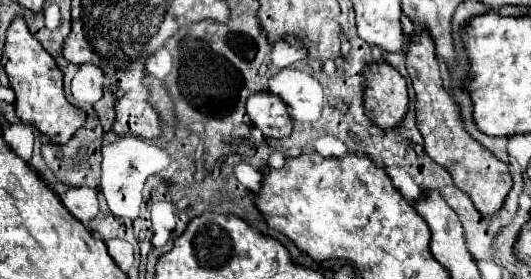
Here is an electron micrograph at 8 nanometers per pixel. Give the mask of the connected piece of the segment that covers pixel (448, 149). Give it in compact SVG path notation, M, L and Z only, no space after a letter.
M422 28L420 32L414 32L412 38L416 38L416 40L410 40L406 46L406 70L412 80L414 92L416 92L416 98L414 98L416 128L420 130L420 134L424 138L424 150L434 162L438 162L440 166L444 166L450 172L454 184L472 198L474 206L478 206L478 210L482 214L492 216L502 208L502 202L512 186L508 166L504 162L492 158L490 150L478 146L478 142L474 142L474 138L470 138L466 134L466 130L460 122L458 108L456 108L452 96L442 86L430 32L426 28Z

